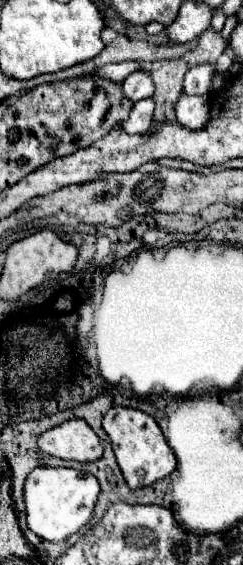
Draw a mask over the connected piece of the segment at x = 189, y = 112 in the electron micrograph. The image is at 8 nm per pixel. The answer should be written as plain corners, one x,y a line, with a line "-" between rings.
181,94
181,100
177,102
177,120
189,130
203,130
211,120
209,98

